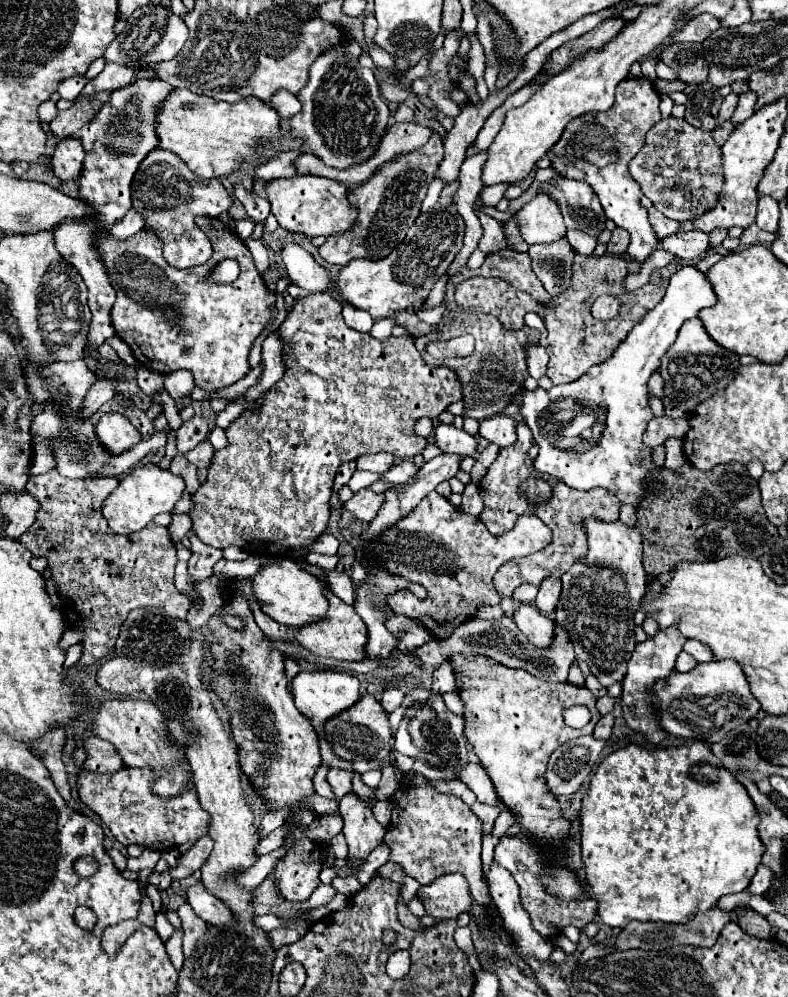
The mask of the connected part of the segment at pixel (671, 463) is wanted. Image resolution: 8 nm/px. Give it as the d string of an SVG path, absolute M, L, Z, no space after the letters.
M668 439L664 443L664 447L666 447L666 463L664 463L666 469L676 469L676 467L680 467L680 465L686 463L680 439Z

